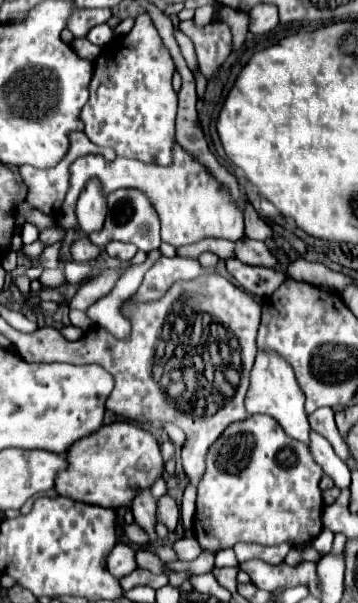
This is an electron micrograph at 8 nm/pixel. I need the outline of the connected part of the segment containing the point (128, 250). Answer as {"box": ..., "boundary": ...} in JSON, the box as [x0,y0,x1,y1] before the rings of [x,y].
{"box":[105,242,137,262],"boundary":[[[109,242],[105,250],[111,258],[117,258],[121,262],[127,262],[137,254],[137,248],[133,244],[125,244],[125,242]]]}

